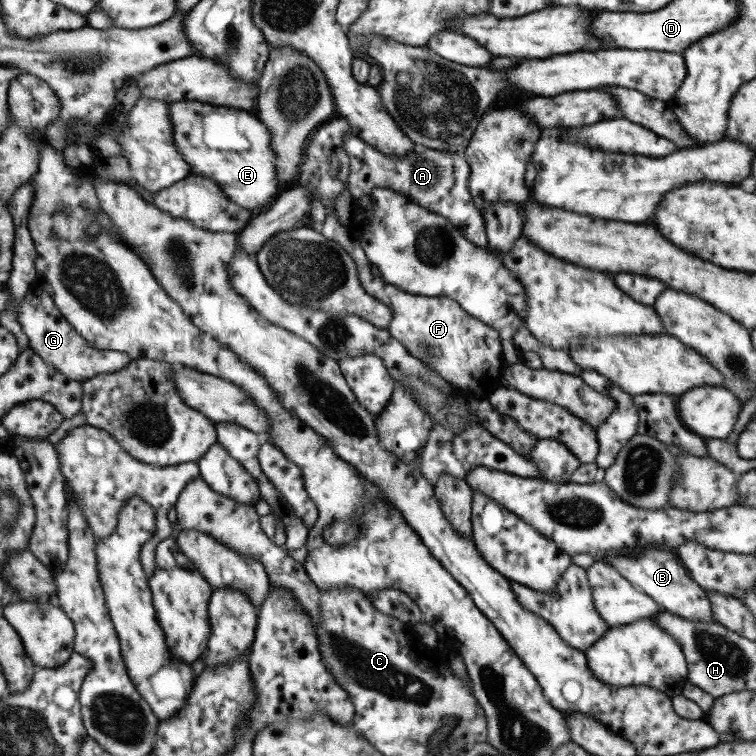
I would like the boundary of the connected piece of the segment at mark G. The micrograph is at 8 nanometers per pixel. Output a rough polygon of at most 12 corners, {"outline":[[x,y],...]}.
{"outline":[[35,288],[15,318],[29,348],[68,380],[115,373],[131,360],[96,350]]}

